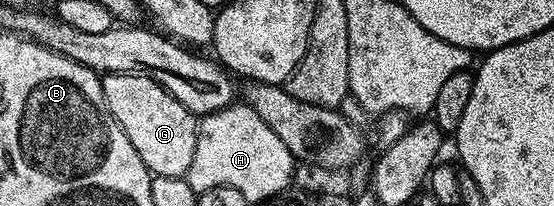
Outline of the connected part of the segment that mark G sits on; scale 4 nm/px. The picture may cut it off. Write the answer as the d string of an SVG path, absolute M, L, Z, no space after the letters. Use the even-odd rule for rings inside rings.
M101 74L103 100L107 100L107 108L111 116L123 128L127 140L131 140L131 148L139 152L139 160L153 176L186 177L191 168L191 160L195 160L195 144L197 143L198 119L167 88L160 86L155 80L138 74Z

